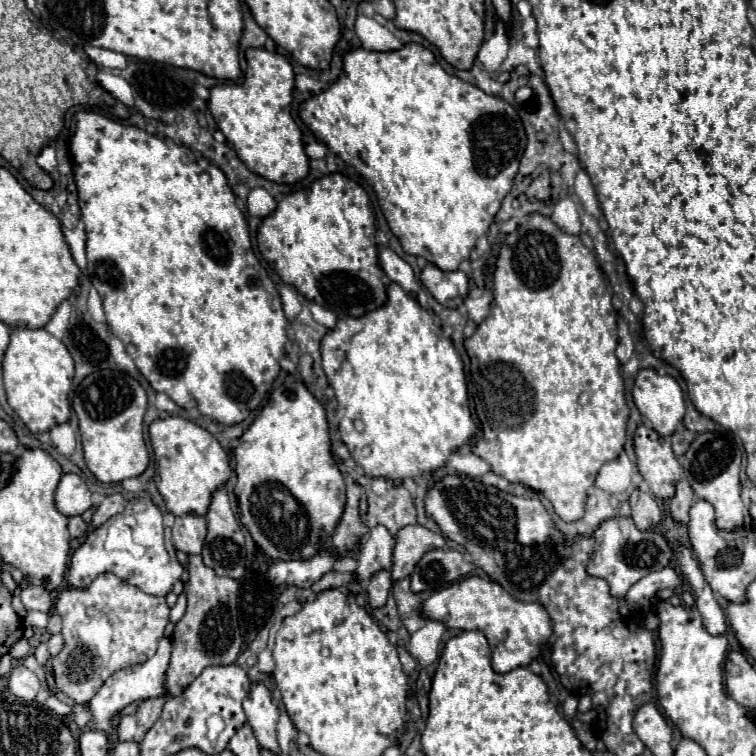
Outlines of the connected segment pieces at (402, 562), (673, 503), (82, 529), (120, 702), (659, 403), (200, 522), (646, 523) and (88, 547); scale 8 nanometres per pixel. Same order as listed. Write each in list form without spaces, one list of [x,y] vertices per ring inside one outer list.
[[[420,524],[404,526],[396,534],[394,554],[392,554],[392,580],[402,580],[410,576],[418,560],[430,550],[430,548],[444,548],[446,542],[440,534],[434,534],[426,530]]]
[[[678,482],[676,484],[676,496],[670,500],[670,514],[674,522],[678,524],[688,524],[688,510],[696,502],[696,494],[692,492],[688,482]]]
[[[70,516],[68,518],[68,532],[72,538],[80,538],[88,532],[88,526],[84,524],[84,520],[80,516]]]
[[[162,638],[156,654],[148,662],[138,664],[138,666],[130,666],[130,668],[124,668],[124,670],[118,670],[116,674],[112,674],[104,682],[104,686],[100,688],[100,692],[86,704],[88,706],[88,712],[92,714],[90,728],[92,730],[98,730],[98,732],[104,732],[110,738],[110,734],[112,734],[112,718],[124,706],[128,706],[130,702],[140,700],[140,698],[162,698],[162,696],[166,696],[164,678],[166,678],[168,662],[170,662],[170,640],[168,638]]]
[[[642,370],[632,390],[636,408],[660,436],[672,436],[684,418],[682,388],[672,376]]]
[[[186,514],[176,518],[172,526],[172,542],[176,550],[186,554],[200,554],[206,536],[206,518],[198,514]]]
[[[634,490],[630,494],[630,508],[632,508],[632,520],[636,522],[636,526],[644,532],[644,530],[652,530],[654,526],[660,524],[662,520],[662,510],[656,504],[656,498],[650,492],[644,490]]]
[[[134,498],[126,504],[124,514],[132,514],[136,518],[136,528],[132,530],[132,540],[138,548],[130,550],[130,552],[106,552],[104,550],[104,540],[106,540],[106,530],[108,524],[102,524],[98,528],[94,528],[92,532],[88,532],[86,540],[82,542],[82,546],[72,554],[70,558],[70,568],[68,568],[68,584],[74,588],[88,588],[88,584],[92,584],[92,580],[102,574],[102,572],[112,572],[118,578],[122,578],[124,582],[140,588],[146,594],[152,596],[166,596],[172,586],[180,580],[184,568],[180,566],[180,562],[172,560],[164,548],[164,526],[162,526],[162,512],[158,510],[158,506],[148,498]]]

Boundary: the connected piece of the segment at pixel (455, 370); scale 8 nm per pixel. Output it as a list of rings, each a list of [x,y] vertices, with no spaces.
[[[390,284],[388,286],[388,302],[374,310],[368,312],[362,318],[342,318],[338,320],[336,328],[332,328],[324,340],[322,340],[322,368],[328,376],[330,386],[336,392],[336,400],[338,400],[338,418],[340,418],[340,438],[342,442],[348,446],[350,456],[356,460],[356,464],[364,470],[366,476],[370,478],[384,478],[384,480],[392,480],[392,482],[402,482],[404,478],[420,478],[424,474],[432,474],[436,468],[446,466],[448,456],[452,452],[456,452],[460,446],[468,444],[470,438],[476,434],[476,424],[472,420],[470,414],[470,406],[468,406],[468,390],[466,390],[466,376],[464,376],[464,362],[458,356],[454,344],[442,336],[442,326],[438,324],[438,320],[434,318],[432,310],[424,310],[416,298],[412,298],[408,292],[404,292],[398,284]]]

